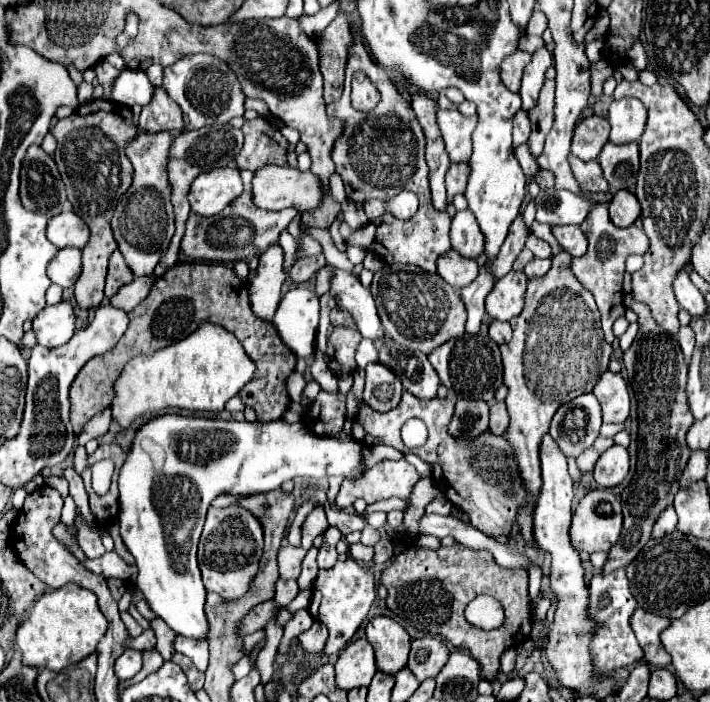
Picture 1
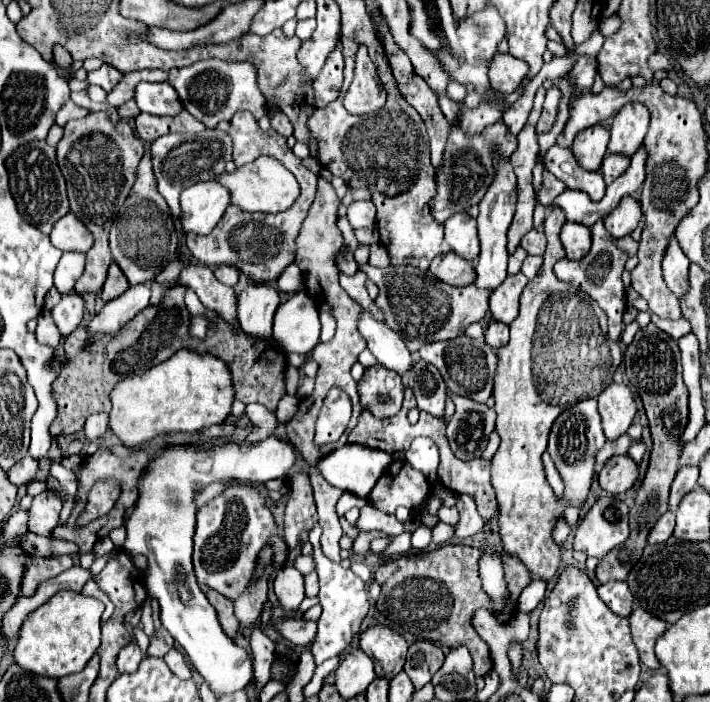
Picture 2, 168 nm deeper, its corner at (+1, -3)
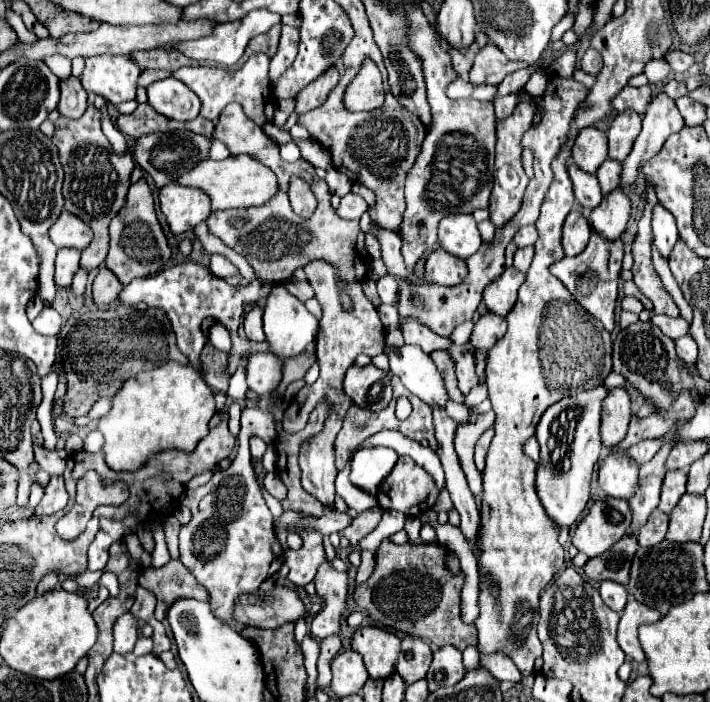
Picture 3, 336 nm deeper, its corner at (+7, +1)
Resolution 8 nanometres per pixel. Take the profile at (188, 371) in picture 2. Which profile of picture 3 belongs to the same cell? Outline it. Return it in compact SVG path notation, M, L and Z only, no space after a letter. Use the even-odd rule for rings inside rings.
M168 362L152 372L140 372L140 376L126 380L122 390L112 398L112 410L98 420L96 430L102 432L104 444L104 460L110 470L114 472L134 472L146 466L146 462L160 452L178 450L178 452L192 452L196 444L208 434L208 422L216 412L214 394L200 376L200 372L192 372L188 366L180 366L176 362Z

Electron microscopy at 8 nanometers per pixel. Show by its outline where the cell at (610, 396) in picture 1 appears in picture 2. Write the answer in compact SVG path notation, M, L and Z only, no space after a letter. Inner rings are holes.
M612 382L600 396L600 416L602 416L602 428L608 440L614 440L622 436L628 426L632 424L632 418L636 416L636 402L632 398L632 392L626 384Z

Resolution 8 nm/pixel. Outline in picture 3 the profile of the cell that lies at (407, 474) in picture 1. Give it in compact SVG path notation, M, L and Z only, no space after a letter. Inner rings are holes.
M400 456L392 476L380 484L378 504L384 510L398 510L406 516L420 516L436 504L440 490L434 478L410 456Z

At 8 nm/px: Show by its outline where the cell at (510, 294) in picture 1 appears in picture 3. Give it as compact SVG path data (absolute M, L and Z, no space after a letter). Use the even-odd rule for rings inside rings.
M506 268L502 276L496 278L492 284L488 284L484 290L484 302L488 310L506 316L516 304L516 294L522 282L524 282L524 274L520 270Z

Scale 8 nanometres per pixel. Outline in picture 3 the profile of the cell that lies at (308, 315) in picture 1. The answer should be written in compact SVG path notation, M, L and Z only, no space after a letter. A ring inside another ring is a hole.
M276 284L268 298L266 298L266 304L264 304L264 332L266 332L266 340L270 344L270 350L286 360L286 358L294 358L298 354L302 354L306 350L306 346L310 342L314 342L316 338L316 332L318 332L318 320L306 310L306 306L296 298L292 296L284 284Z

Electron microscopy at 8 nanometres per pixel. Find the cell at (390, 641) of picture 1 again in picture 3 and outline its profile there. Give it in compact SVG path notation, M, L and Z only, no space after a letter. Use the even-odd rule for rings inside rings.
M378 626L358 628L352 636L352 650L362 656L372 678L384 680L394 672L400 654L400 638Z

